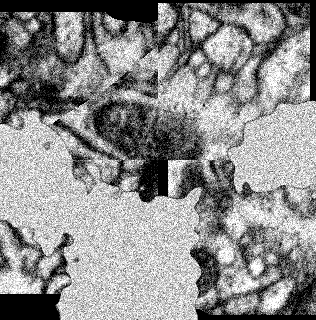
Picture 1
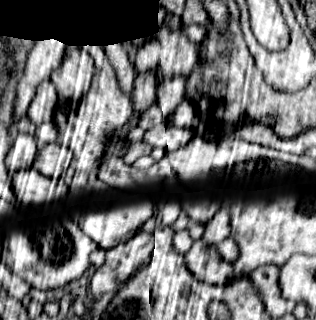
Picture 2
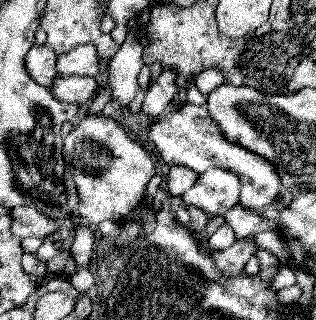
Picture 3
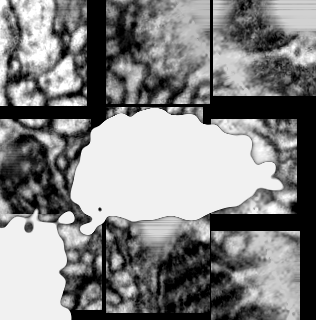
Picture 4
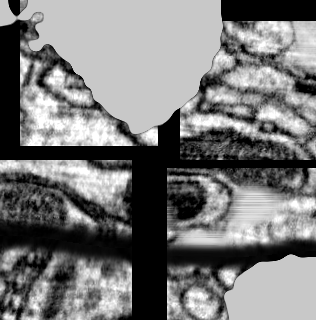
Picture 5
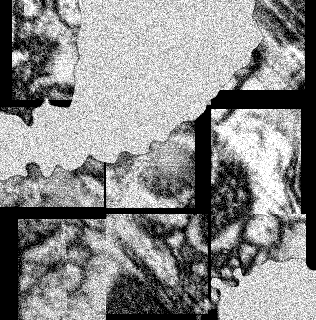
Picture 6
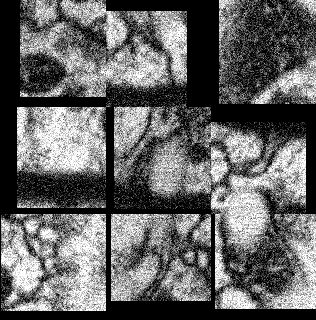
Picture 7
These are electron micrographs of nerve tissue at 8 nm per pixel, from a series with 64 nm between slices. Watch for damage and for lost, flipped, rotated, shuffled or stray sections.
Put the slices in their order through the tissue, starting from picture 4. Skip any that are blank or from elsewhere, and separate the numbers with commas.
4, 3, 7, 6, 1, 2, 5

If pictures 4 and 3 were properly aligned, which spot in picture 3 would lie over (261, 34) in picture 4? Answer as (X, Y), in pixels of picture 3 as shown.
(269, 83)

